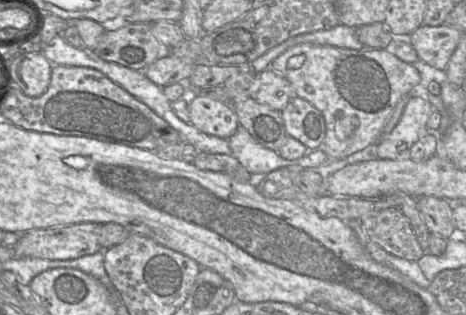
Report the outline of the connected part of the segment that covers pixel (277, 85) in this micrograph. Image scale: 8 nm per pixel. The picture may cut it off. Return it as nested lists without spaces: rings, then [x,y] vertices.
[[[266,69],[257,75],[259,89],[254,99],[266,104],[274,110],[282,111],[294,98],[295,90],[292,84],[271,69]]]

